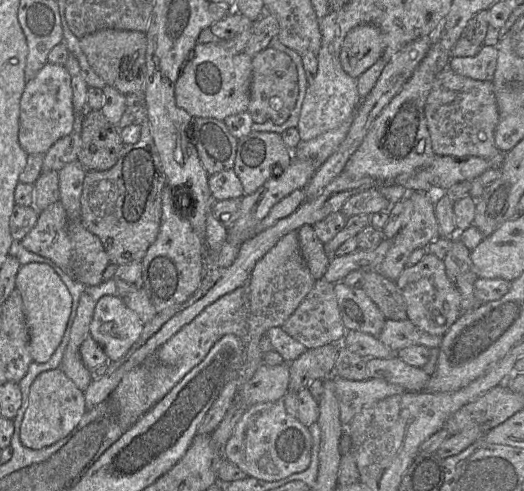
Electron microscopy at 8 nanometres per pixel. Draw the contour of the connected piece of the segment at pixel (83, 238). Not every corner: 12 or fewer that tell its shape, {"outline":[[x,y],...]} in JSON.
{"outline":[[59,200],[20,243],[84,286],[111,264],[100,239]]}

